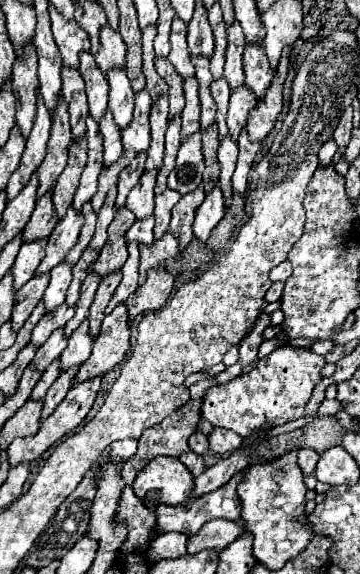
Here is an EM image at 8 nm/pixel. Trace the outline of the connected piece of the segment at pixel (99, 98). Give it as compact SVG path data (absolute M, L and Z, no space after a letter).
M90 52L80 54L80 66L78 72L82 74L86 82L86 94L88 94L88 106L94 120L100 120L108 108L108 78L102 74L102 70L96 66L94 56Z

